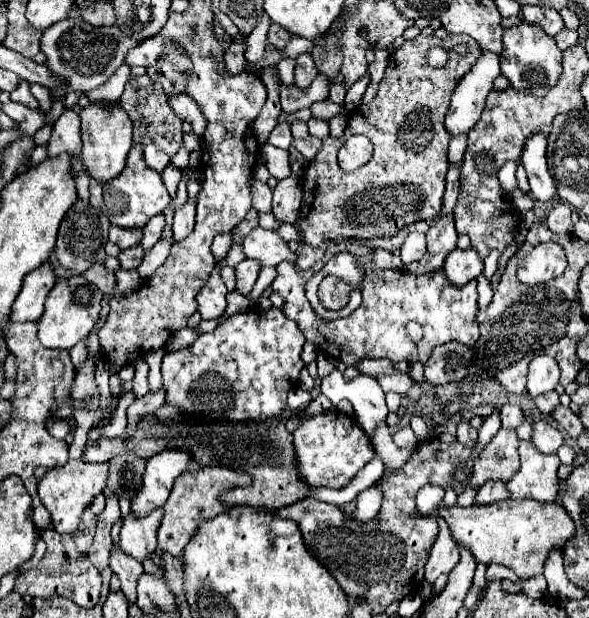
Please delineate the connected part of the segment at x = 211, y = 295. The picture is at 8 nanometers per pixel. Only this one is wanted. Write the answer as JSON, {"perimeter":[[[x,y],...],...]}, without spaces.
{"perimeter":[[[217,266],[211,276],[209,282],[205,284],[205,288],[197,294],[197,304],[199,304],[199,312],[203,320],[213,320],[219,318],[225,312],[227,306],[227,288],[219,276],[221,266]]]}

